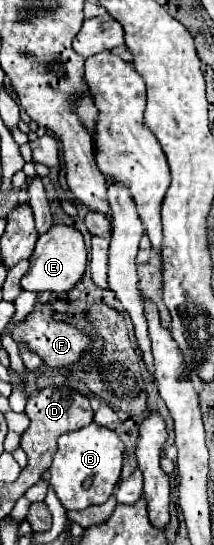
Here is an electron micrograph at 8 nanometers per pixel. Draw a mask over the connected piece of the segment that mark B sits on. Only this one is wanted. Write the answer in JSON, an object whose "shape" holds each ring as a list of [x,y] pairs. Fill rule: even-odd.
{"shape":[[[95,422],[77,430],[67,432],[59,438],[59,450],[49,468],[51,486],[65,506],[65,510],[83,510],[93,504],[103,504],[113,494],[113,488],[121,476],[123,464],[123,446],[119,436]]]}

